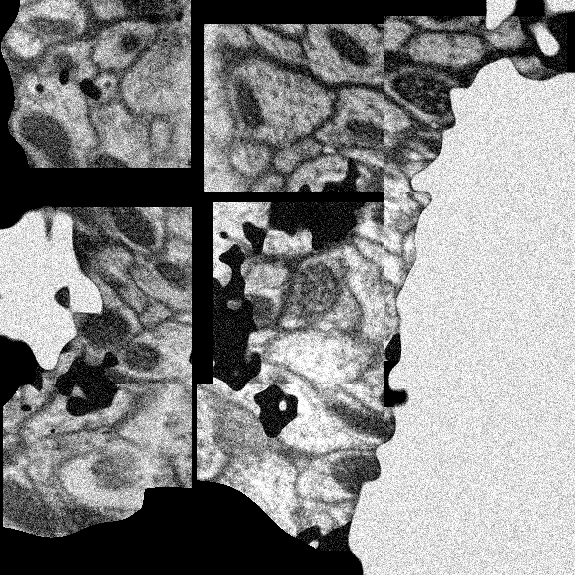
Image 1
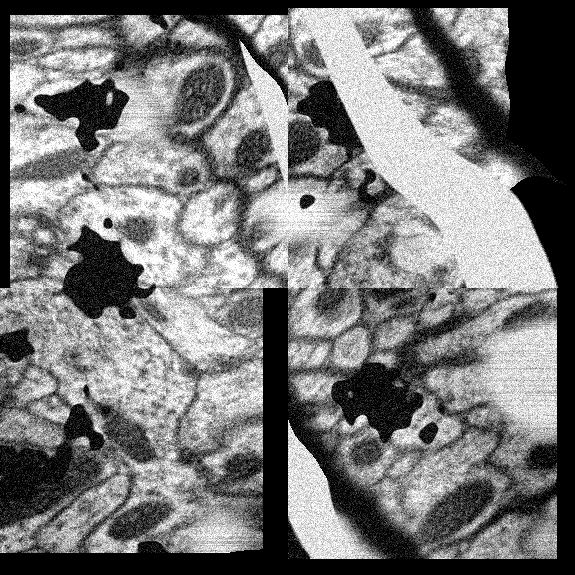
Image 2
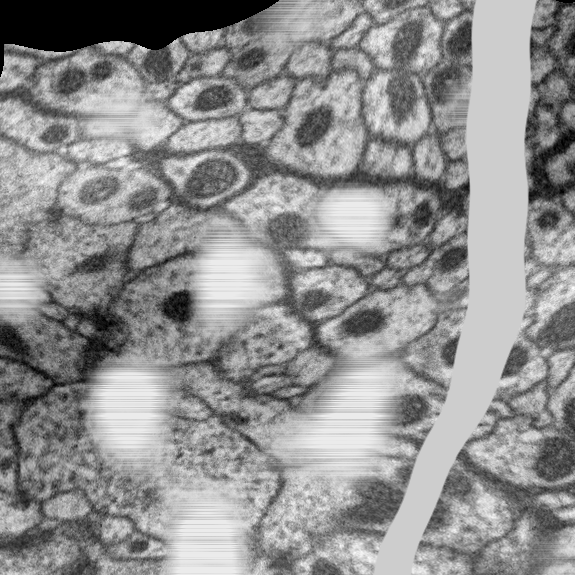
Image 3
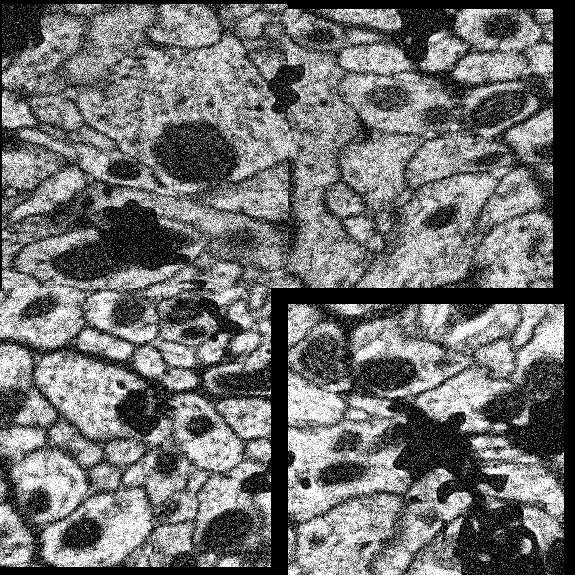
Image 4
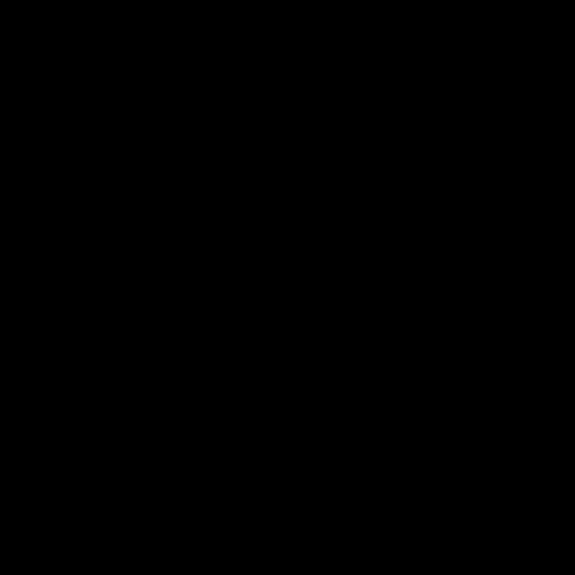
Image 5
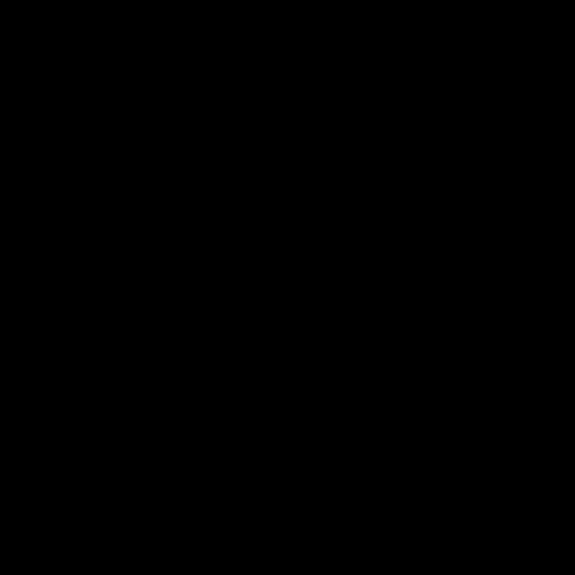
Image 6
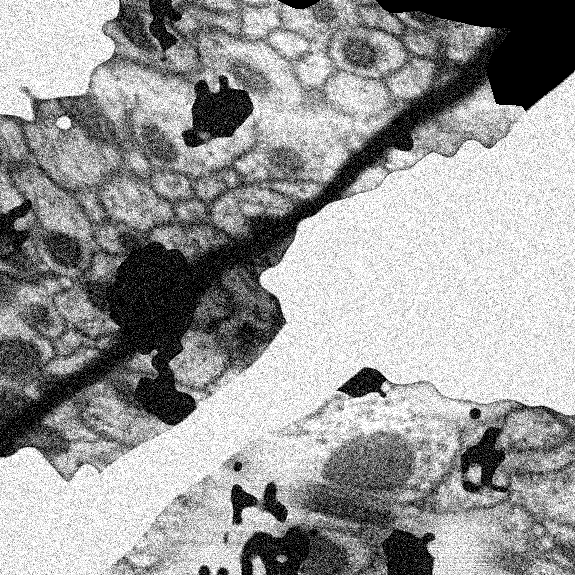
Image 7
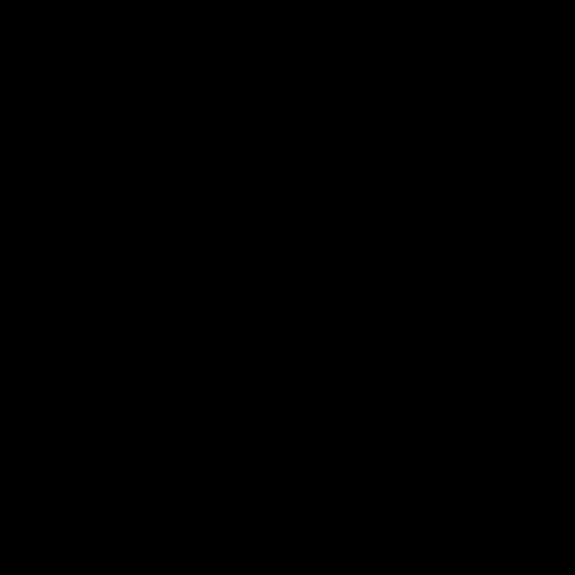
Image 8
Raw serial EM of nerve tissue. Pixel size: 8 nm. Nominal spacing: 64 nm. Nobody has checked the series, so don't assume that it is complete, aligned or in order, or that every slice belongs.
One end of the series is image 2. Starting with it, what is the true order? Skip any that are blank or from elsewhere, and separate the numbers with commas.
2, 3, 4, 1, 7

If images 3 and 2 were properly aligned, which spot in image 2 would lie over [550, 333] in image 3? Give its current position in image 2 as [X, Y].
[425, 533]

